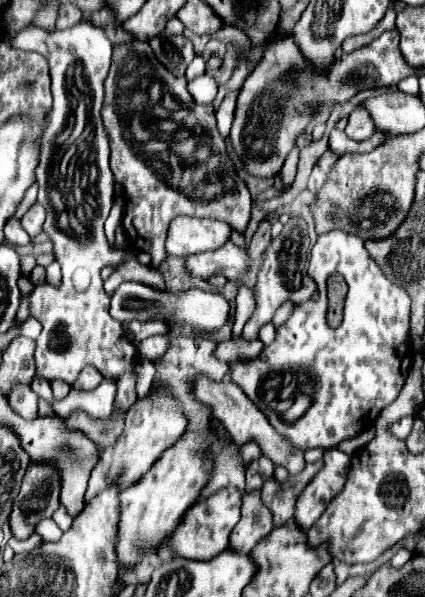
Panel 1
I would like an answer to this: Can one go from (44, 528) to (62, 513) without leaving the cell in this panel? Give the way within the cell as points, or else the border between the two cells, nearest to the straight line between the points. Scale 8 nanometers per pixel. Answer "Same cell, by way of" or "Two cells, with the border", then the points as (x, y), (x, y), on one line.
Two cells, with the border (52, 517), (54, 519), (54, 522), (58, 524), (58, 526), (63, 530), (63, 532)

